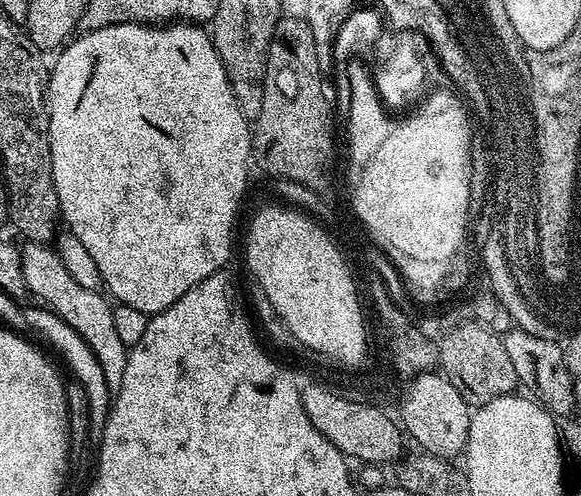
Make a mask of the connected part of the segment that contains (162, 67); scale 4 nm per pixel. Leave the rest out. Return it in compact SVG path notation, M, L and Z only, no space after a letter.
M180 21L173 24L121 22L86 30L61 47L57 55L59 58L54 62L54 71L51 74L49 71L44 86L46 108L50 115L52 176L61 221L65 229L84 244L96 262L103 287L111 295L114 293L119 303L138 308L149 316L164 312L164 308L176 304L184 292L196 288L200 280L219 273L225 267L222 265L230 258L230 241L234 238L234 217L238 214L238 205L246 190L246 169L250 166L250 154L252 158L251 123L244 112L240 112L240 104L236 104L234 85L228 80L228 72L216 52L213 37L202 30L205 29L201 25Z

